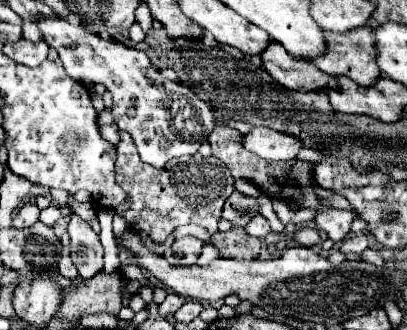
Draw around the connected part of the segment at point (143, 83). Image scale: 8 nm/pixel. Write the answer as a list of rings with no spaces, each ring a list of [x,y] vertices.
[[[44,17],[38,21],[38,27],[44,33],[44,41],[58,51],[72,79],[92,79],[92,83],[102,83],[114,93],[114,123],[132,135],[142,163],[162,169],[170,159],[194,155],[212,133],[214,111],[198,99],[192,89],[164,79],[144,51],[130,49],[122,43],[110,43],[92,35],[86,27],[72,25],[58,17]]]

